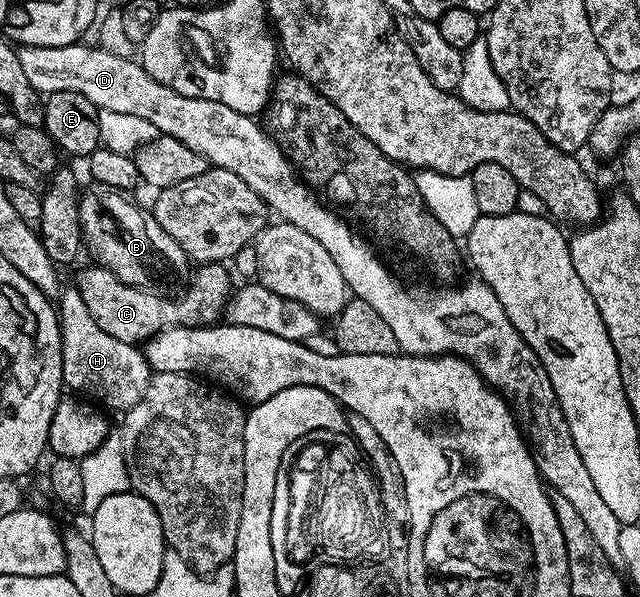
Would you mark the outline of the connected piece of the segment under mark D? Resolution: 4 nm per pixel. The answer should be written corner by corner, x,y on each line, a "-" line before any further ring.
76,43
65,47
18,46
17,52
21,59
21,67
25,70
29,83
41,95
57,91
77,91
85,95
85,99
89,99
89,103
93,103
100,110
133,115
153,123
153,127
157,127
160,135
181,139
185,147
193,147
197,155
205,155
205,159
214,168
233,171
233,175
240,177
249,187
253,187
253,191
257,191
257,195
261,195
261,199
267,202
268,210
274,216
276,213
276,218
287,221
293,227
301,227
301,231
313,235
313,239
317,239
317,243
321,243
321,247
325,247
325,251
333,255
333,263
341,267
341,275
345,275
348,290
365,303
369,303
381,315
381,319
389,323
399,344
399,352
407,354
408,357
442,357
444,355
461,357
483,376
484,381
492,389
509,399
516,421
525,430
525,440
535,458
540,477
554,492
565,495
565,499
569,499
570,505
580,513
585,527
589,527
589,535
593,535
595,542
601,546
601,551
609,555
609,561
616,567
622,566
620,536
624,525
602,501
597,486
593,483
593,478
589,476
585,462
581,459
581,451
577,451
577,443
573,443
573,435
563,414
563,406
559,404
557,395
553,391
553,383
549,383
547,366
541,363
541,359
537,359
533,347
525,343
517,327
513,327
507,309
501,307
498,293
494,293
482,279
467,281
464,285
453,286
452,289
415,290
402,285
387,270
386,263
375,254
374,247
361,234
354,233
334,213
336,212
334,208
324,204
321,197
321,202
319,202
319,197
315,194
318,192
303,180
295,166
292,165
291,158
271,138
266,128
260,122
259,125
255,122
258,120
254,116
233,111
233,107
225,107
225,103
213,103
213,99
193,99
189,95
181,95
181,91
173,91
173,87
165,87
165,83
153,79
153,75
149,75
149,71
145,71
145,67
138,60
130,61
129,58
122,57
119,53
110,53
107,49
94,49
91,45
83,44

